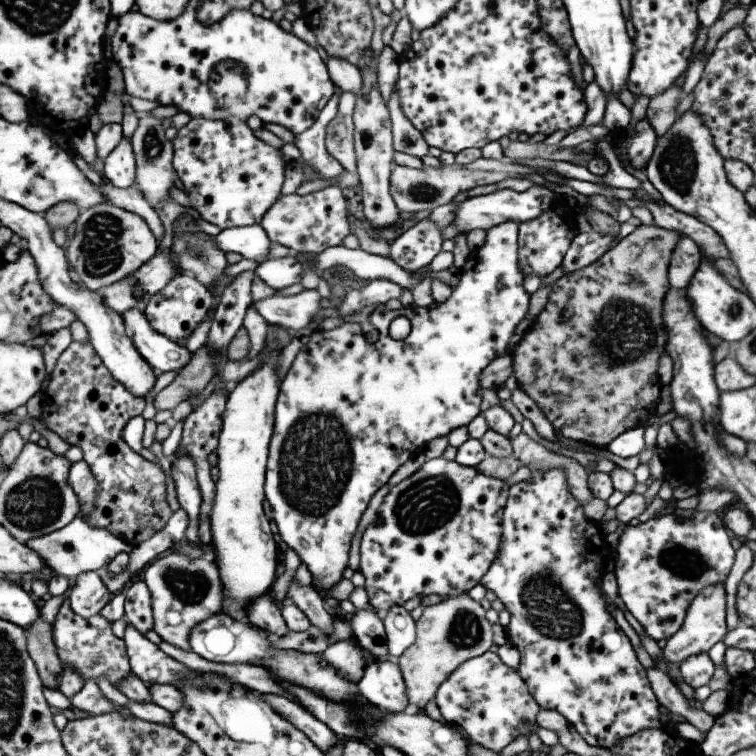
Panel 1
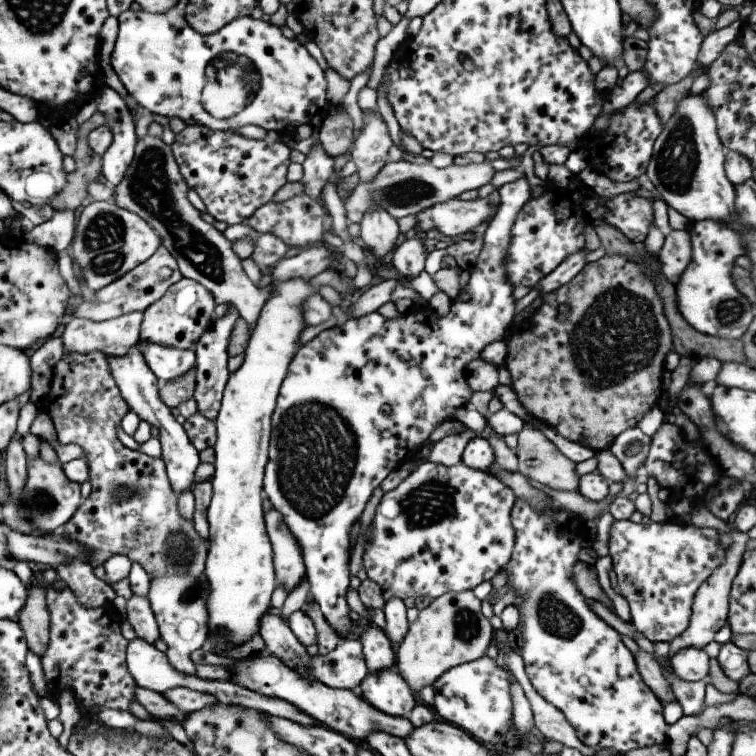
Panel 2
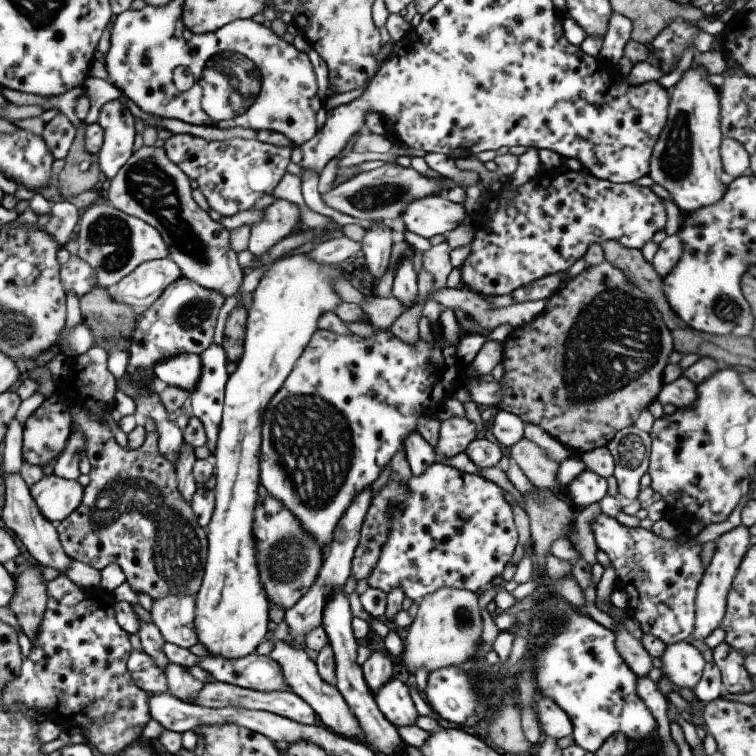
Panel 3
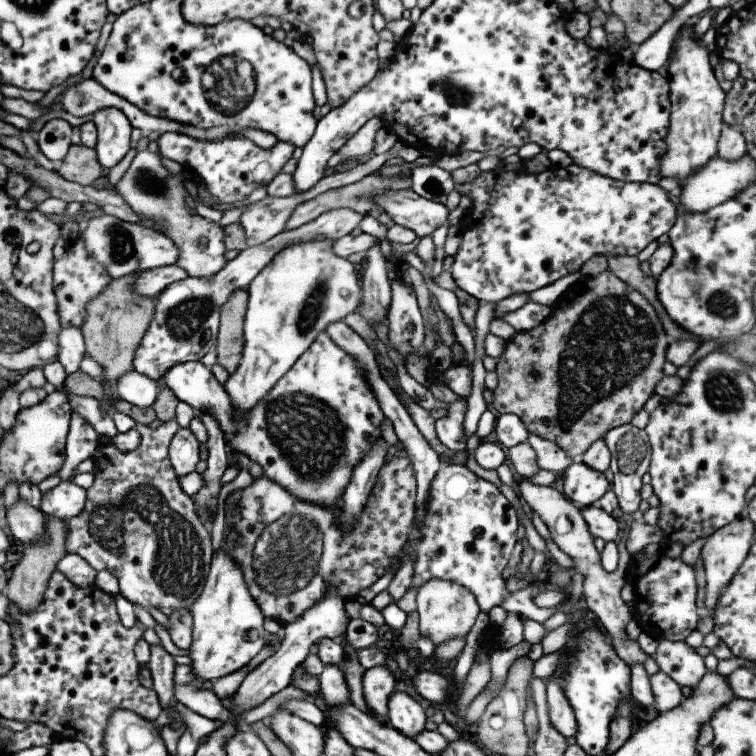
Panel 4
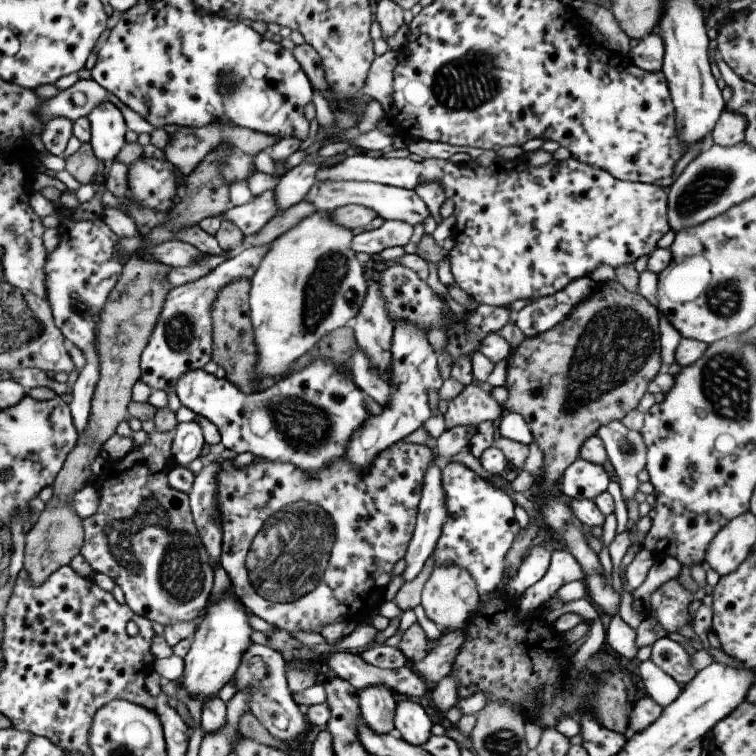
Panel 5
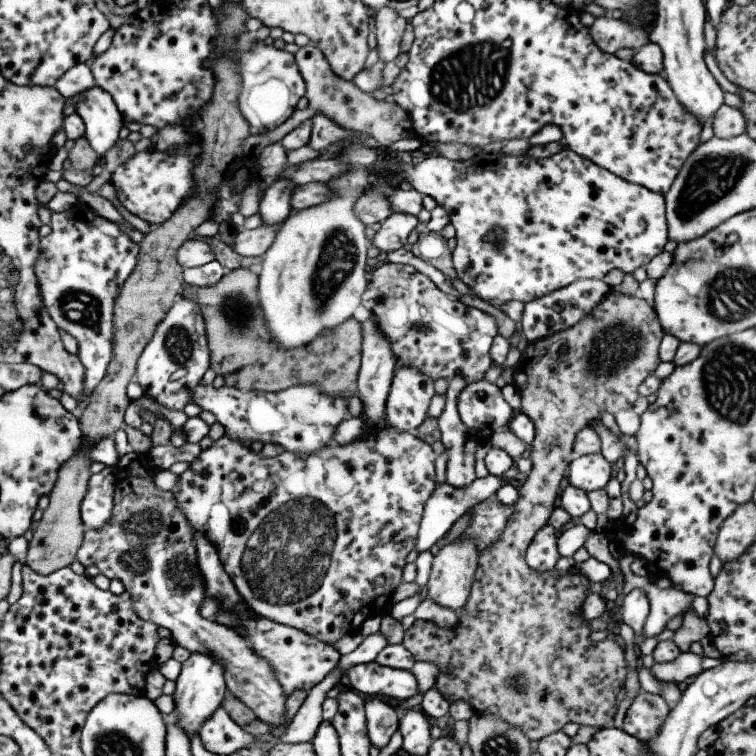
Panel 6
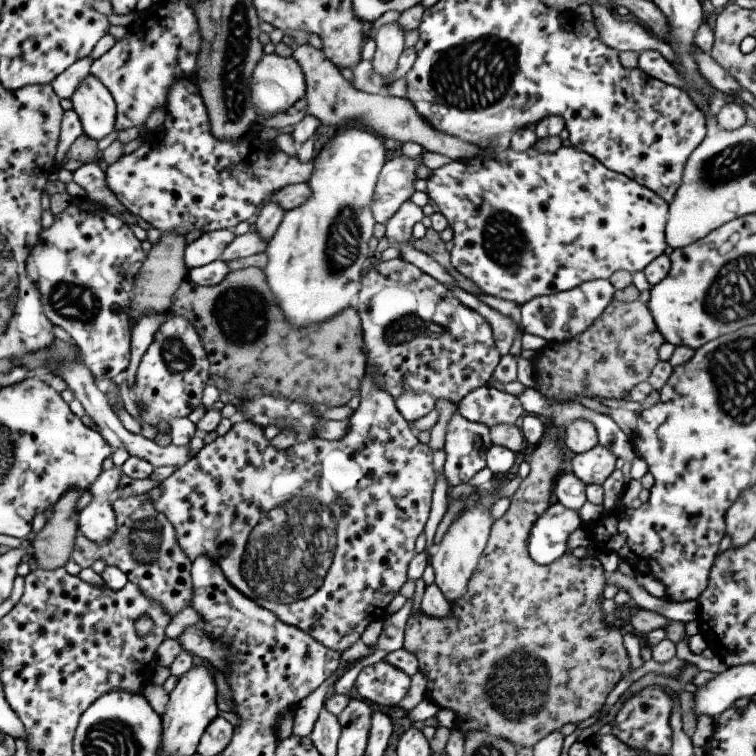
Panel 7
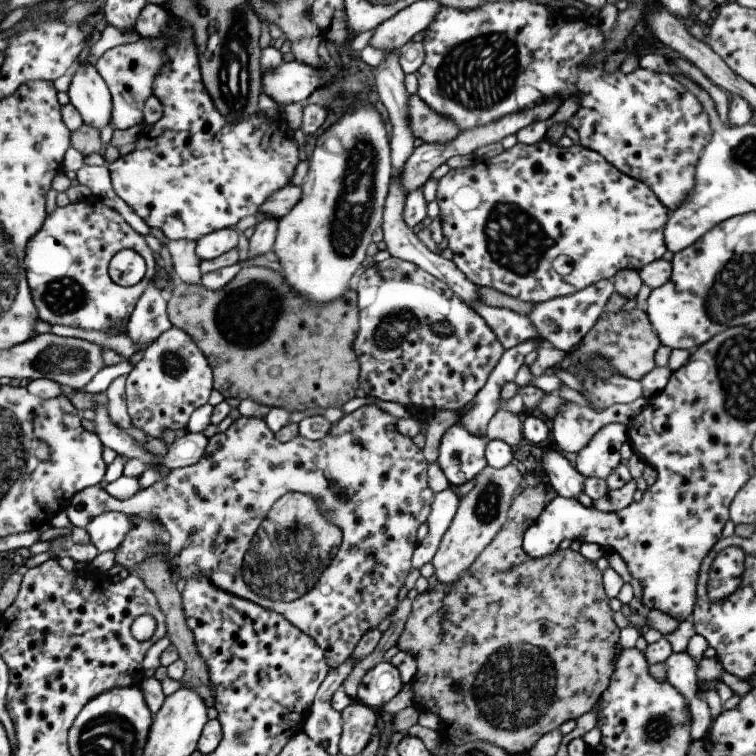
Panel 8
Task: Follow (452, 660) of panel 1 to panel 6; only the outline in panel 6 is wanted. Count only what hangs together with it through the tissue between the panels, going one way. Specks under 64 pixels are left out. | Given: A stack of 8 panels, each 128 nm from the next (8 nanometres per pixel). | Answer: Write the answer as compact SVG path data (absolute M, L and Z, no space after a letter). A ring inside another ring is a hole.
M461 536L447 542L437 551L437 554L432 555L432 561L425 590L426 597L435 602L439 606L444 606L453 610L456 613L463 608L470 592L471 584L473 584L473 576L477 568L478 553L473 540L465 538L461 540Z

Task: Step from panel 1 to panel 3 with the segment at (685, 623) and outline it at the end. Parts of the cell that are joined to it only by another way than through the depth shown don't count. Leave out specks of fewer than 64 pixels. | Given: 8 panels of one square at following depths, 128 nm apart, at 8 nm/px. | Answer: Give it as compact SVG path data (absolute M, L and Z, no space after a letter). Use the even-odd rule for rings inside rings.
M741 524L715 540L715 552L711 562L704 569L695 592L694 626L689 638L703 641L713 630L719 627L725 613L726 597L731 589L731 582L749 546L748 529Z

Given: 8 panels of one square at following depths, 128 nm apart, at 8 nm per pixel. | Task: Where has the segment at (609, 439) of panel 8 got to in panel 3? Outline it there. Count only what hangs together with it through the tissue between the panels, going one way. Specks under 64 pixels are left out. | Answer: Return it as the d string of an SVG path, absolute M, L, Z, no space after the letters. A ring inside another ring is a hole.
M581 472L566 486L568 497L574 509L587 507L589 504L600 503L606 496L606 480L596 473Z

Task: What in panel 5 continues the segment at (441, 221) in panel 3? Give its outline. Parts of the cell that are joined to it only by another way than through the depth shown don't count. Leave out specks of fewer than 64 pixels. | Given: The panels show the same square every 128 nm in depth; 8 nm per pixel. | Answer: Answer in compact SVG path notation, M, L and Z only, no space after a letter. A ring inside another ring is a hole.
M315 181L309 188L303 202L309 202L315 206L318 212L331 212L334 208L339 208L349 204L357 204L369 208L383 220L401 220L407 222L409 226L423 224L423 220L430 215L425 203L413 192L413 190L402 189L389 185L382 185L369 181Z

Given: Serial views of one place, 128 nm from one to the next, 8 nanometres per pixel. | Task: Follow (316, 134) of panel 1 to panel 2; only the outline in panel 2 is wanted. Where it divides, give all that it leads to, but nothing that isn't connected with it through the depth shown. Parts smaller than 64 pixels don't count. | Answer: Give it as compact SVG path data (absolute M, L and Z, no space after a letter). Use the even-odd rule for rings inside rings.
M317 141L305 154L302 163L302 178L299 181L304 186L304 194L316 199L329 177L335 172L333 157L329 157Z

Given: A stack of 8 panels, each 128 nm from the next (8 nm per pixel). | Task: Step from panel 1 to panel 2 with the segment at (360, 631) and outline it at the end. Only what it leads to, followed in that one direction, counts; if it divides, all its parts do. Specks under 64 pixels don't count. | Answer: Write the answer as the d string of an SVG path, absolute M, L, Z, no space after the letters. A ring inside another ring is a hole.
M371 622L359 636L358 642L362 647L368 674L389 669L394 665L395 647L390 643L383 630L378 627L374 628Z

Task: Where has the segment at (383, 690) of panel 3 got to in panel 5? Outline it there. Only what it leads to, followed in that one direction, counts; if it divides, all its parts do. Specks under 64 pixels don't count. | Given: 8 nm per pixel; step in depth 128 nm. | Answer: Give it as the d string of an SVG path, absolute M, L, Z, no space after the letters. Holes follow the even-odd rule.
M397 697L393 714L393 726L399 730L400 737L405 742L413 746L427 742L427 738L431 736L432 722L429 714L417 702Z

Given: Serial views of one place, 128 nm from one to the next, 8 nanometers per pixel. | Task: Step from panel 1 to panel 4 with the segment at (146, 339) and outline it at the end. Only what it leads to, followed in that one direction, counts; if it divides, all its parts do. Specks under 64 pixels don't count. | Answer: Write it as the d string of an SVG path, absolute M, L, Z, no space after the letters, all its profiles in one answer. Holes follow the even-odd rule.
M324 331L317 334L307 351L285 372L274 388L241 419L231 419L230 401L222 384L215 380L209 367L202 366L198 361L174 365L162 378L166 388L179 401L192 407L195 413L212 415L223 432L227 447L257 463L264 478L283 488L292 498L322 508L339 508L339 501L350 482L353 468L381 438L381 425L385 416L366 382L364 371Z

